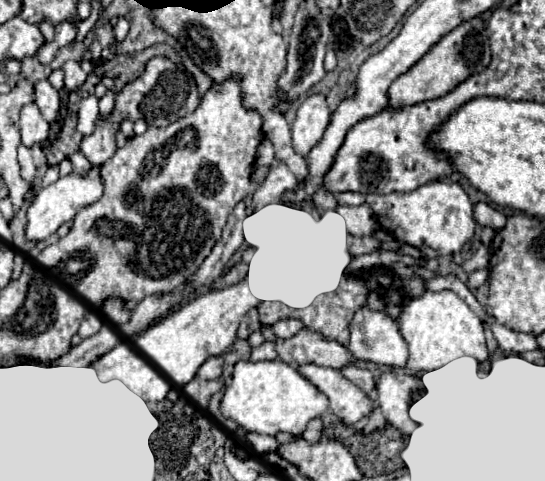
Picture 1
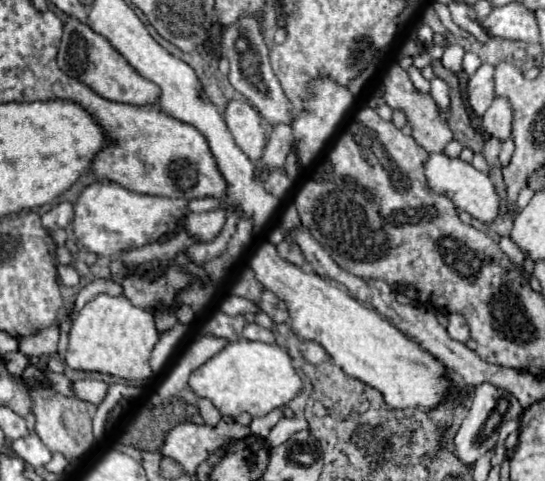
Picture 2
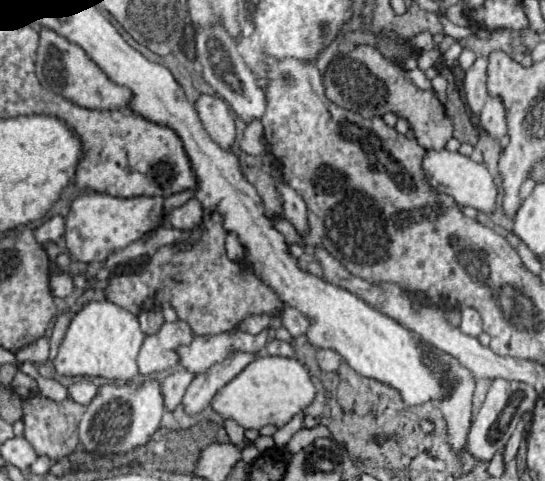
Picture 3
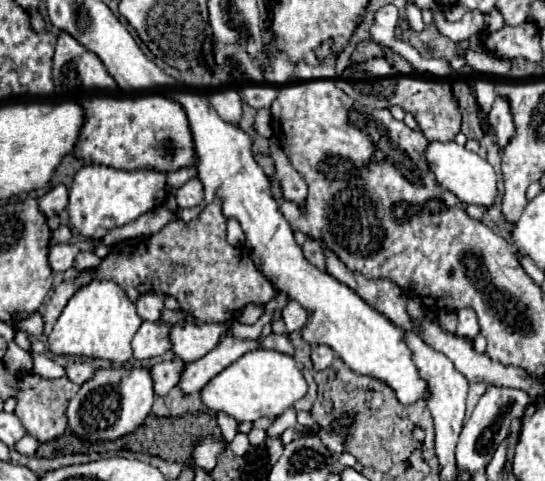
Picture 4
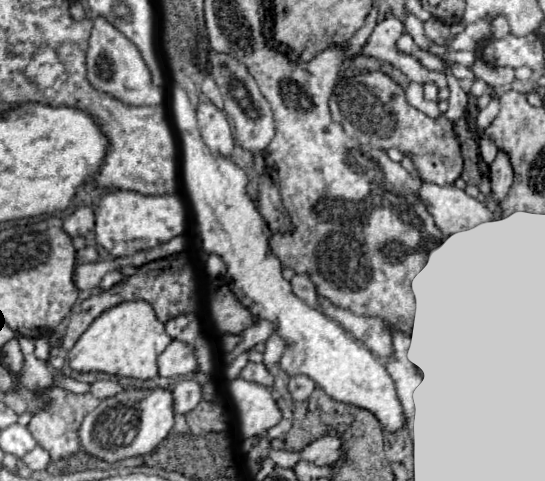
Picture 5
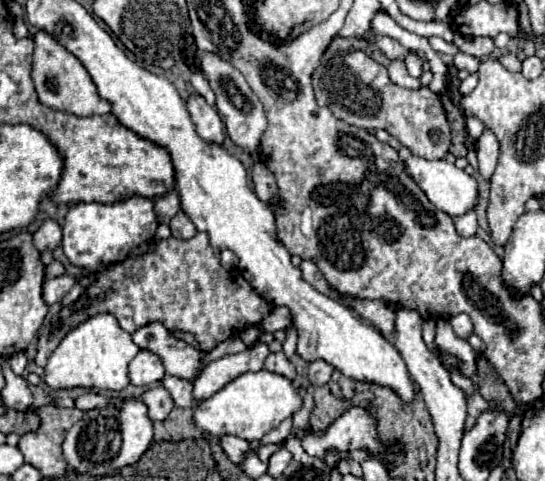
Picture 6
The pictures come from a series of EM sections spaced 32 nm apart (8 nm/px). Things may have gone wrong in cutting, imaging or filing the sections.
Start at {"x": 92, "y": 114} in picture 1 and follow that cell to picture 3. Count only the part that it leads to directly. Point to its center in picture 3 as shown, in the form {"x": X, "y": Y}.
{"x": 439, "y": 83}

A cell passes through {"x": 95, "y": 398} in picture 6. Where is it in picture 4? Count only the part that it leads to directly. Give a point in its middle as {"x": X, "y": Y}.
{"x": 79, "y": 373}

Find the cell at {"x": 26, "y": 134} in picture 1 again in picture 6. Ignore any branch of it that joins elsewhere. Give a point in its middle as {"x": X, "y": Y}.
{"x": 488, "y": 146}

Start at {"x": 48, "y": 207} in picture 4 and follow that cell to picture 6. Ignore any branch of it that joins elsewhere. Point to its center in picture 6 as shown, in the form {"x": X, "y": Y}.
{"x": 47, "y": 239}

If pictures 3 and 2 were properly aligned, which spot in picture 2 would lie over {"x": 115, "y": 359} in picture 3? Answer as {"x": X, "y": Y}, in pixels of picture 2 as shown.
{"x": 128, "y": 358}

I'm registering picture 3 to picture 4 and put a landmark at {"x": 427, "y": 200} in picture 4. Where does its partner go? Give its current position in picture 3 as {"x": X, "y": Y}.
{"x": 424, "y": 206}

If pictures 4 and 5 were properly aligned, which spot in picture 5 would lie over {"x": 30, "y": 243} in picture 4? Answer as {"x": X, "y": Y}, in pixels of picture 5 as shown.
{"x": 54, "y": 262}

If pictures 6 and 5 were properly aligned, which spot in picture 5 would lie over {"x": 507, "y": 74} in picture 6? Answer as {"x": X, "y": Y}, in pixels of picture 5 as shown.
{"x": 527, "y": 106}

